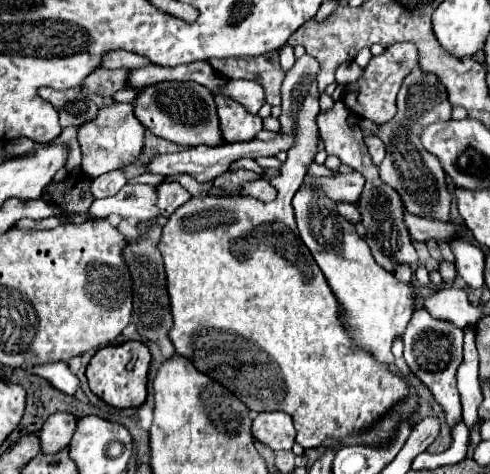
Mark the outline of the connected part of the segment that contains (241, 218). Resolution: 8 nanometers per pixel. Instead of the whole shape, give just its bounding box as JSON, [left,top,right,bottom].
[157,54,407,448]

